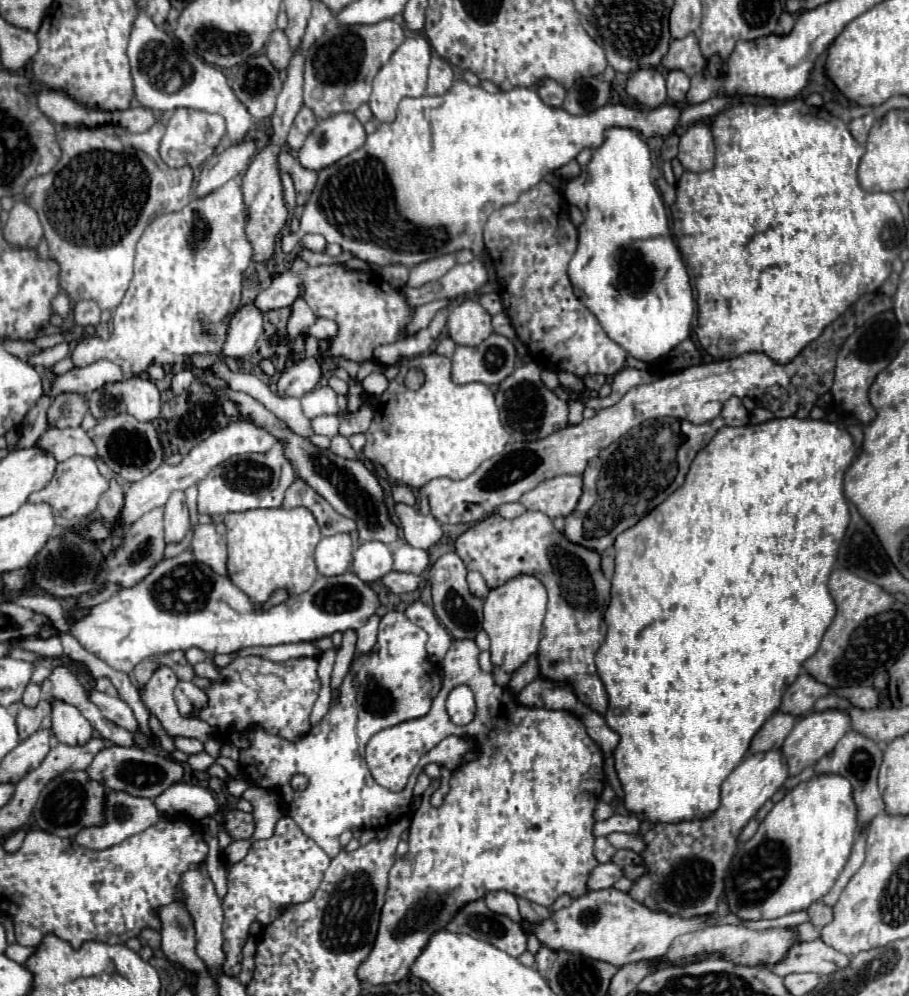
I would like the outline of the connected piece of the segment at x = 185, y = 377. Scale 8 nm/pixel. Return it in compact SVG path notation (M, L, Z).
M179 368L179 370L175 372L175 376L173 376L171 388L173 388L175 394L181 394L181 392L187 390L195 380L197 380L197 376L193 374L191 368Z

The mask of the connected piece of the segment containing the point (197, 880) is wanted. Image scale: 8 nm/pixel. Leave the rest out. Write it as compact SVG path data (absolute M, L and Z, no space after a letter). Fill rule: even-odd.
M205 866L197 868L197 870L189 870L181 876L181 888L185 892L185 906L191 912L193 924L195 924L195 938L197 938L197 956L205 962L205 968L209 972L209 976L213 980L217 980L219 976L223 976L223 960L225 960L225 952L223 952L223 932L221 932L221 924L223 924L223 908L221 908L221 900L215 894L213 882L205 870Z

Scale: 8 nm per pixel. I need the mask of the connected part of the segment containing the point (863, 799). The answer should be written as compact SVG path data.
M849 730L835 746L833 752L829 752L827 756L823 756L817 764L815 764L815 772L817 774L841 774L845 778L849 778L849 782L853 784L853 798L857 804L857 818L859 824L863 822L871 822L879 812L885 810L885 802L881 798L881 792L877 788L877 772L881 766L881 748L877 742L873 742L871 738Z

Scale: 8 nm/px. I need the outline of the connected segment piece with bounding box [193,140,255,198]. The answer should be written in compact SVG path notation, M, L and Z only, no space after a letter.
M245 140L241 144L231 146L229 150L221 152L221 154L215 154L201 168L201 176L199 176L197 186L193 188L193 194L197 198L209 196L211 192L215 192L215 188L221 188L227 180L245 172L253 152L255 152L255 142Z

